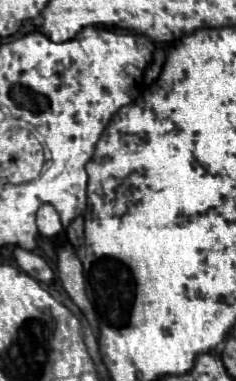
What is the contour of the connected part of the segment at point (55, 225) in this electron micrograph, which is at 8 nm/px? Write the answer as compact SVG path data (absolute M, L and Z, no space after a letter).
M45 204L45 206L39 208L39 212L37 212L37 228L39 228L39 232L41 232L43 236L53 238L53 240L55 240L55 236L63 230L61 220L59 220L59 214L55 212L53 206Z

